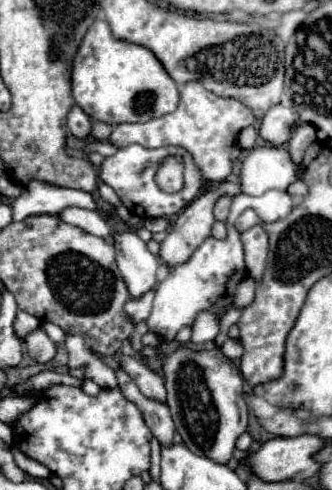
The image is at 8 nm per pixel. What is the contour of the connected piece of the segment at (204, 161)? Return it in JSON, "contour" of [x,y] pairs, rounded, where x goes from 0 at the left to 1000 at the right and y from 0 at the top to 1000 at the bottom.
{"contour":[[[581,165],[551,173],[539,214],[521,231],[455,243],[449,251],[364,251],[346,259],[328,288],[358,304],[395,292],[425,292],[455,304],[503,296],[557,300],[581,316],[593,341],[605,341],[617,369],[678,369],[696,353],[696,304],[708,300],[708,276],[762,251],[768,239],[732,210],[714,202],[660,198],[642,186],[623,186],[605,169]]]}

